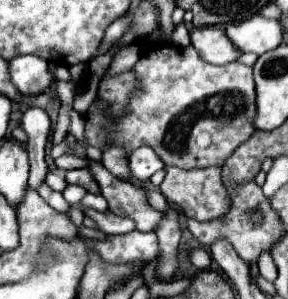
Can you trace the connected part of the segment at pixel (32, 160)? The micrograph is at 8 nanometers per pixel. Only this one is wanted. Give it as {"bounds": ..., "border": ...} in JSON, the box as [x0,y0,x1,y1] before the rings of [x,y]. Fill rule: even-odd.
{"bounds":[21,108,51,190],"border":[[[29,108],[23,114],[21,128],[25,130],[29,142],[29,164],[31,164],[31,176],[29,176],[29,188],[37,190],[47,176],[47,162],[45,162],[45,144],[51,130],[51,120],[45,110],[41,108]]]}

